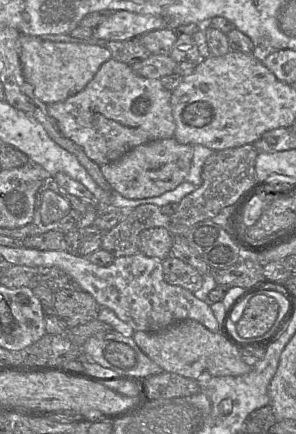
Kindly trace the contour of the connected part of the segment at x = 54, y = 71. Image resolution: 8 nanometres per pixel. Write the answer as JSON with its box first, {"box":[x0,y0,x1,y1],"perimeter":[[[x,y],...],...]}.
{"box":[20,35,111,105],"perimeter":[[[21,35],[20,38],[20,60],[23,75],[26,81],[32,85],[35,96],[47,105],[62,102],[83,90],[93,79],[101,65],[111,58],[111,52],[105,45],[53,42],[30,35]]]}

